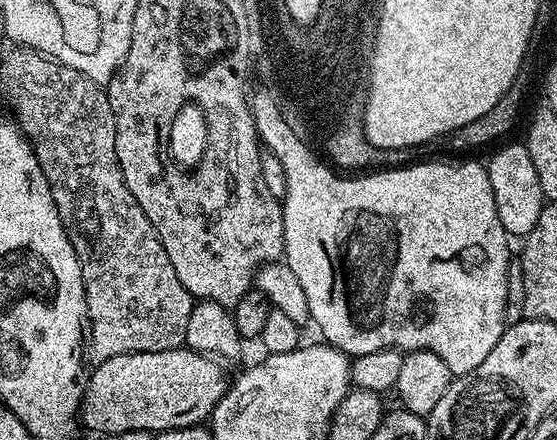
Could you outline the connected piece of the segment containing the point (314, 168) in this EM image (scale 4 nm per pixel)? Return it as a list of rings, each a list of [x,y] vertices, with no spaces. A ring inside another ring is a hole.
[[[265,95],[265,96],[262,96],[262,97],[261,97],[261,98],[260,98],[260,99],[261,99],[261,111],[260,111],[260,107],[259,107],[259,124],[258,124],[258,127],[257,127],[257,138],[258,138],[258,140],[260,140],[260,142],[261,142],[261,143],[262,143],[262,144],[263,144],[263,147],[264,147],[264,150],[267,150],[267,151],[270,151],[270,152],[271,152],[271,153],[275,153],[275,157],[276,157],[276,158],[277,158],[277,160],[278,160],[278,161],[279,161],[279,165],[283,165],[283,169],[284,169],[284,170],[285,170],[285,193],[284,193],[284,196],[283,196],[283,202],[282,202],[282,203],[281,203],[281,212],[282,212],[282,213],[283,213],[283,229],[284,229],[284,230],[285,230],[285,253],[284,253],[284,256],[283,256],[283,261],[284,261],[284,263],[285,263],[285,264],[287,264],[287,266],[289,266],[289,268],[290,268],[290,269],[291,269],[291,273],[295,273],[295,277],[296,277],[296,278],[297,278],[297,279],[298,279],[298,281],[299,281],[299,285],[303,285],[303,294],[304,294],[304,295],[306,295],[306,297],[307,297],[307,309],[308,309],[308,310],[309,310],[309,318],[310,318],[310,320],[311,320],[311,323],[312,323],[312,326],[314,326],[314,325],[315,325],[315,326],[317,326],[317,327],[318,327],[318,329],[319,329],[319,330],[321,330],[321,335],[320,335],[320,338],[321,338],[321,339],[322,339],[322,340],[324,340],[324,342],[326,342],[326,343],[328,343],[328,344],[329,344],[329,346],[331,346],[331,347],[334,347],[334,348],[335,348],[335,349],[339,349],[339,350],[340,350],[340,351],[342,351],[342,353],[343,353],[343,354],[344,354],[344,355],[347,355],[347,356],[350,356],[350,357],[356,357],[356,356],[358,356],[358,355],[366,355],[366,354],[367,354],[367,353],[375,353],[375,352],[376,352],[376,351],[387,351],[387,350],[390,350],[390,349],[396,349],[396,350],[398,350],[398,351],[400,351],[400,352],[402,352],[402,353],[408,353],[408,352],[410,352],[410,351],[430,351],[430,352],[431,352],[431,353],[435,353],[435,357],[440,357],[440,359],[441,359],[441,360],[443,360],[443,361],[444,361],[444,363],[445,363],[445,364],[446,364],[446,365],[447,365],[447,369],[451,369],[451,373],[452,373],[452,374],[453,374],[453,376],[454,376],[454,377],[456,377],[456,376],[458,376],[458,375],[466,375],[466,374],[467,374],[467,373],[471,373],[471,369],[479,369],[479,365],[483,365],[483,361],[484,361],[484,360],[485,360],[485,358],[487,358],[487,353],[491,353],[491,349],[495,349],[495,344],[496,344],[496,343],[498,343],[498,342],[499,342],[499,337],[500,337],[500,336],[501,336],[501,335],[502,335],[502,334],[503,334],[503,333],[504,333],[504,331],[505,331],[505,329],[506,329],[506,326],[505,326],[505,306],[506,306],[506,305],[507,305],[507,281],[508,281],[508,280],[509,280],[509,265],[510,265],[510,262],[511,262],[511,256],[509,256],[509,243],[511,243],[511,237],[510,237],[510,235],[509,235],[509,234],[508,234],[508,233],[507,233],[507,232],[505,232],[505,230],[504,230],[504,229],[503,229],[503,221],[499,221],[499,209],[495,209],[495,193],[491,193],[491,181],[490,181],[490,180],[489,180],[489,173],[488,173],[488,170],[486,170],[486,168],[485,168],[485,167],[484,167],[484,166],[482,166],[482,164],[481,164],[481,167],[480,167],[480,165],[479,165],[479,164],[477,164],[477,163],[461,163],[461,164],[457,164],[457,163],[417,163],[417,164],[415,164],[415,165],[414,165],[414,167],[401,167],[401,168],[399,168],[399,169],[398,169],[398,171],[377,171],[377,172],[375,172],[375,173],[374,173],[374,175],[363,175],[363,174],[367,174],[367,173],[361,173],[361,174],[358,174],[358,175],[361,175],[361,176],[359,176],[359,177],[358,177],[358,179],[344,179],[344,177],[343,177],[343,176],[341,176],[341,173],[338,173],[338,172],[337,172],[337,171],[336,171],[336,170],[334,170],[334,168],[333,168],[333,167],[332,167],[332,166],[329,166],[329,165],[326,165],[326,166],[327,166],[327,167],[324,167],[324,165],[323,165],[323,164],[321,164],[321,163],[320,163],[320,161],[319,161],[319,160],[317,160],[317,159],[316,159],[316,157],[315,157],[315,156],[313,156],[313,152],[315,152],[315,151],[314,151],[314,148],[313,148],[313,147],[312,147],[312,146],[309,146],[309,145],[307,145],[307,144],[305,144],[305,146],[304,146],[304,147],[301,147],[301,145],[302,145],[302,143],[298,143],[298,138],[296,138],[296,137],[294,137],[294,136],[293,136],[293,135],[292,135],[292,134],[290,134],[290,132],[289,132],[289,129],[288,129],[288,127],[287,127],[287,126],[285,126],[285,123],[282,123],[282,122],[281,122],[281,117],[280,117],[280,115],[279,115],[279,114],[278,114],[278,113],[277,113],[277,111],[276,111],[276,109],[275,109],[275,105],[274,105],[274,104],[273,104],[273,101],[272,101],[272,100],[271,100],[271,99],[270,99],[270,98],[268,98],[268,97],[267,97],[267,96],[266,96],[266,95]]]

